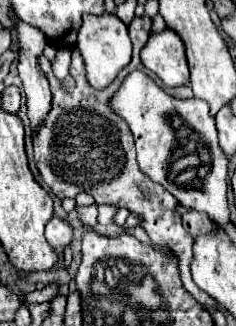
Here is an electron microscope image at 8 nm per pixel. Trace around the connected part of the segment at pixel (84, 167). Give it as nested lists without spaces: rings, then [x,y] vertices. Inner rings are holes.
[[[136,16],[130,22],[130,38],[134,44],[134,54],[132,62],[120,72],[120,76],[114,80],[110,88],[104,92],[96,92],[90,84],[86,84],[84,76],[84,60],[80,60],[80,52],[72,52],[72,64],[70,64],[70,74],[76,80],[74,92],[66,94],[60,88],[60,80],[54,78],[50,60],[44,56],[38,58],[42,72],[46,74],[52,90],[52,108],[48,114],[48,120],[40,124],[40,128],[34,132],[32,142],[34,142],[34,158],[36,166],[40,170],[42,180],[52,188],[52,192],[58,198],[74,198],[80,192],[86,192],[94,196],[96,204],[112,204],[116,208],[128,208],[134,212],[138,218],[142,218],[142,228],[148,232],[154,244],[168,246],[174,256],[178,258],[180,264],[180,280],[184,288],[200,302],[208,306],[216,306],[214,298],[210,298],[206,292],[196,288],[192,274],[190,274],[190,260],[192,260],[192,244],[194,238],[184,230],[180,214],[176,212],[176,200],[174,196],[160,184],[148,180],[136,164],[136,150],[132,148],[134,138],[124,120],[120,120],[112,110],[110,110],[110,98],[122,84],[124,76],[128,76],[132,70],[146,70],[140,62],[140,50],[142,50],[142,40],[148,40],[150,30],[152,30],[152,18],[150,16]],[[122,152],[124,152],[124,164],[122,164]]]

